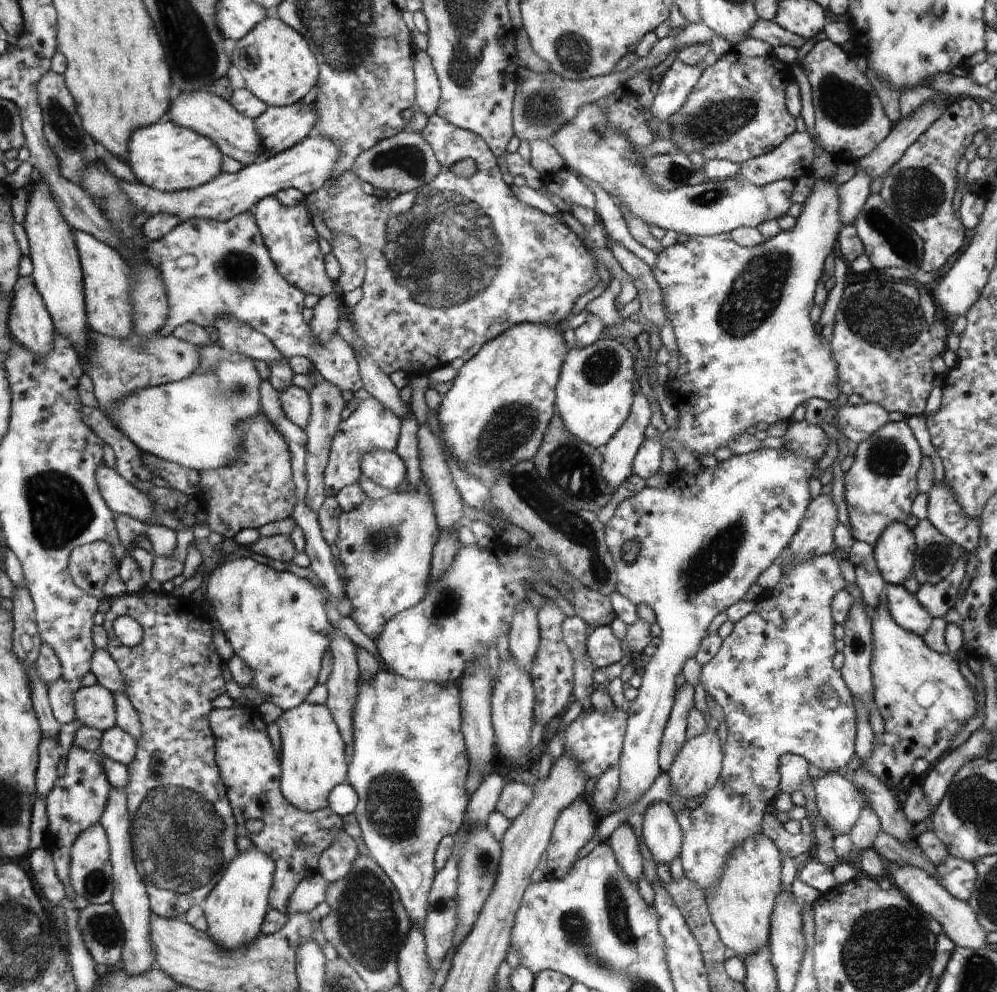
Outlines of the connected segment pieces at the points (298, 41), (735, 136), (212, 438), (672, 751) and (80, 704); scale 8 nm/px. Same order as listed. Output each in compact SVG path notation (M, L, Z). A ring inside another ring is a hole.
M275 14L267 16L254 30L236 41L231 61L242 74L245 88L269 107L292 106L320 82L318 62L307 40Z
M731 49L718 57L713 66L703 69L703 75L695 84L687 102L671 116L670 139L678 150L687 155L699 152L706 160L728 159L738 164L774 151L796 130L796 120L786 110L784 102L790 74L793 74L792 64L781 61L773 52L759 57L744 57L738 51Z
M230 353L219 361L217 369L206 375L192 375L181 381L146 387L127 394L109 414L108 418L122 434L143 452L178 463L180 466L205 471L229 465L239 456L241 435L239 424L248 417L262 412L259 384L262 379L247 356Z
M684 683L680 687L679 694L675 696L667 730L664 731L663 746L660 747L659 761L665 773L688 739L687 718L692 707L694 707L694 687Z
M103 685L80 687L74 693L76 719L87 727L104 732L116 725L114 694Z

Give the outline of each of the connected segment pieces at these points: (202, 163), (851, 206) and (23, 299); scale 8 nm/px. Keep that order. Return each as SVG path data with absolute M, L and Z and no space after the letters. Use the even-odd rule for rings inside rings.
M166 114L162 115L155 123L148 126L140 127L130 138L130 146L124 160L133 170L134 176L140 183L148 185L150 188L155 188L164 192L176 192L186 189L202 187L206 183L210 183L212 179L219 175L222 171L221 160L223 153L219 148L204 135L200 135L192 129L181 127L174 124L167 118Z
M860 169L850 180L841 184L839 193L843 226L855 221L856 215L869 197L870 182L873 179L866 171Z
M26 281L16 290L9 308L7 325L15 340L32 352L43 355L49 351L56 330L33 281Z

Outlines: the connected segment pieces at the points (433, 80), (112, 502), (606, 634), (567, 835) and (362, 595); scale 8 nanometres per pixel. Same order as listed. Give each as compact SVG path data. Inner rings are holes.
M419 48L416 53L415 73L418 85L415 107L416 110L422 111L427 118L430 118L438 108L441 88L430 56Z
M105 464L96 467L95 479L99 483L103 499L113 513L131 516L146 525L145 520L153 511L146 493L140 492L140 489L128 482L118 471Z
M610 625L593 630L586 639L586 652L592 664L598 669L620 661L625 649L620 646L620 641L614 636Z
M589 798L576 799L566 808L555 824L551 846L548 847L548 870L556 878L563 877L578 860L578 852L596 832L591 820Z
M422 480L414 492L392 493L380 500L366 497L354 510L342 511L335 555L345 566L345 596L352 603L351 618L376 640L391 619L415 607L427 596L430 560L438 538L435 505Z

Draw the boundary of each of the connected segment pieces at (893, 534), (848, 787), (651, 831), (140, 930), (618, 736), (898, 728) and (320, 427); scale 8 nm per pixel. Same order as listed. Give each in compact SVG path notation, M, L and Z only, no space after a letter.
M904 523L889 524L873 546L875 561L887 583L903 586L911 578L915 534Z
M826 773L814 782L818 816L834 832L834 836L849 834L866 804L864 793L858 792L844 776Z
M653 803L641 821L644 844L652 853L654 862L671 864L672 860L681 854L683 829L670 803Z
M121 788L112 790L100 823L107 831L107 839L110 841L111 867L114 869L115 890L111 903L115 904L120 920L124 921L126 932L122 967L133 975L142 974L149 971L150 967L155 966L155 949L151 943L150 933L152 912L146 884L144 884L143 877L139 875L138 866L135 864L126 790Z
M616 706L608 713L591 709L592 711L588 714L582 710L581 714L568 726L563 737L564 751L573 752L579 767L585 772L587 780L600 776L610 766L619 762L627 728L627 712L623 712Z
M882 600L873 608L873 611L869 613L869 619L871 620L871 635L872 635L872 662L871 662L871 675L873 682L873 700L881 710L881 714L884 720L884 732L882 732L879 739L874 739L873 750L870 752L870 756L866 760L861 760L860 768L866 769L870 774L873 774L880 782L883 782L889 789L896 786L902 786L903 783L908 781L908 776L911 775L913 770L913 762L916 759L923 758L927 760L932 766L940 761L948 753L948 744L955 736L960 732L962 725L966 724L967 720L970 720L972 716L977 712L976 698L974 696L974 690L968 685L968 682L964 679L960 673L959 663L952 659L948 653L939 653L932 650L921 636L916 633L907 631L902 628L891 615L887 604Z
M318 378L316 384L314 384L309 392L309 401L311 413L305 428L307 436L305 444L307 482L305 506L311 511L318 512L324 499L327 497L323 487L323 474L329 461L329 450L333 436L336 434L338 425L343 421L341 414L345 407L345 400L342 397L342 390L336 385L331 385L327 380Z

